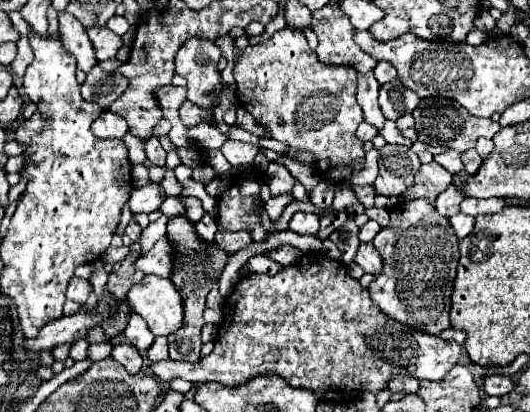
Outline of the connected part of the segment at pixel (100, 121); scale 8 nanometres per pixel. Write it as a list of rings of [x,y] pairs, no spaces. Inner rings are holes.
[[[107,110],[93,122],[91,130],[99,138],[123,138],[127,132],[127,122],[121,116]]]

